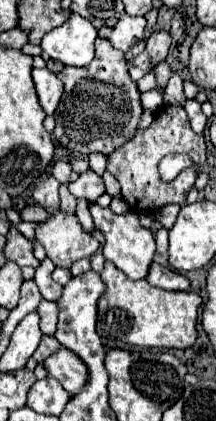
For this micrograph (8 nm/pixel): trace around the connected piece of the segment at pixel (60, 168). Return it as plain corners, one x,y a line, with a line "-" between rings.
57,160
51,168
51,174
59,180
59,182
67,182
69,180
69,174
71,174
71,164
69,162
63,162
63,160

